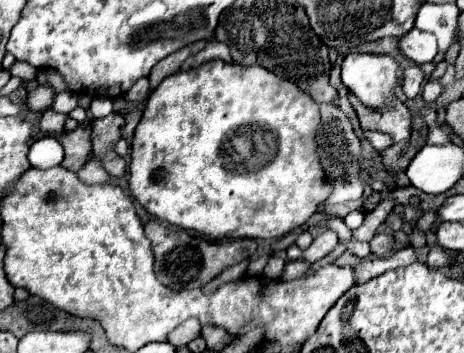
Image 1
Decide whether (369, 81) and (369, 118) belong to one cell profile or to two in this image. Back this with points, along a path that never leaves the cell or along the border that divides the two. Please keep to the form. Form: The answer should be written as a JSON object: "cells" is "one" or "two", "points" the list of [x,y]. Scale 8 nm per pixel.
{"cells":"two","points":[[349,93],[354,94],[372,110],[386,109],[390,100],[395,98]]}

